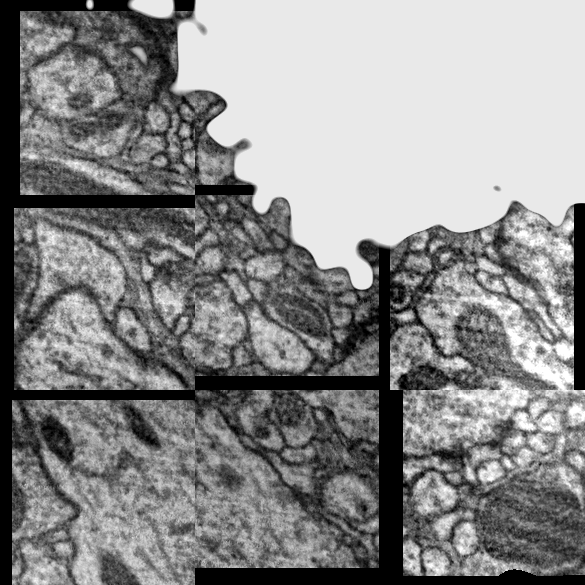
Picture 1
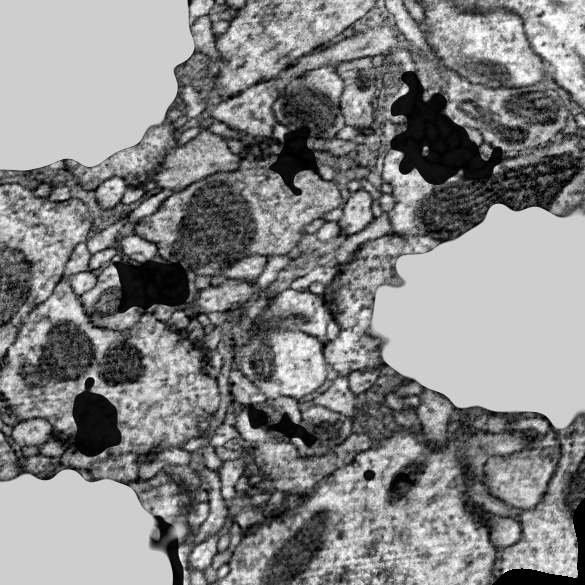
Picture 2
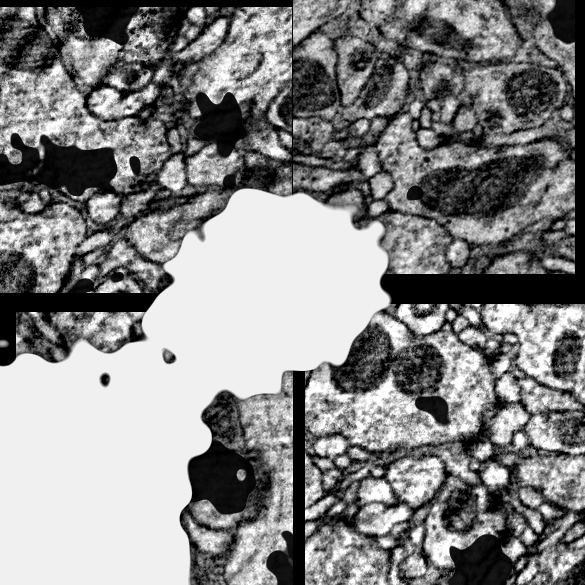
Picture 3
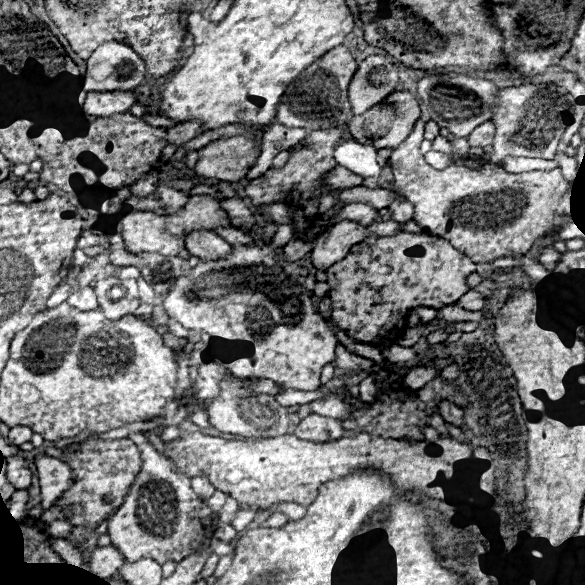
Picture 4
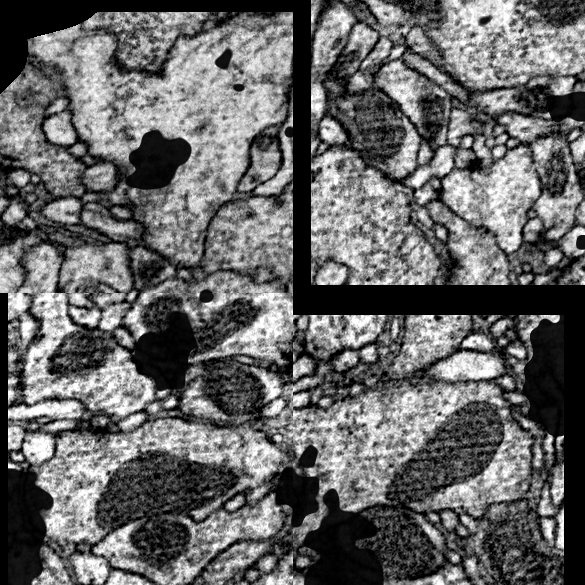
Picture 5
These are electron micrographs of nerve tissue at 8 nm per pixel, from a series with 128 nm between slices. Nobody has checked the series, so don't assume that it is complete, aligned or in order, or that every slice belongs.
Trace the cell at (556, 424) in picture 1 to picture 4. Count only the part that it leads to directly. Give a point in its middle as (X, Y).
(18, 436)

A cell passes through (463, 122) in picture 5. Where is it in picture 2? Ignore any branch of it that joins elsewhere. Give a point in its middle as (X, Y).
(565, 189)

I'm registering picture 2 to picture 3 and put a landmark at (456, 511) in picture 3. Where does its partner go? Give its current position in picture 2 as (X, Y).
(152, 500)

